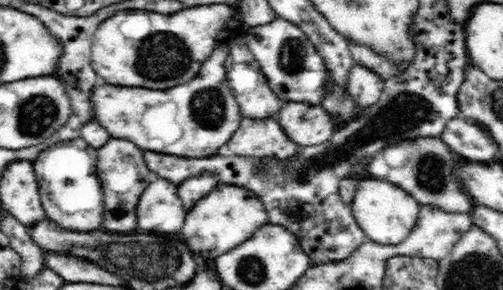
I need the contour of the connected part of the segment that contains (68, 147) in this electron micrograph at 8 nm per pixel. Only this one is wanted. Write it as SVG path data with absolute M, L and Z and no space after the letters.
M75 139L47 147L33 161L46 217L65 230L88 232L103 225L104 199L102 183L97 177L97 154L98 149L83 139Z

